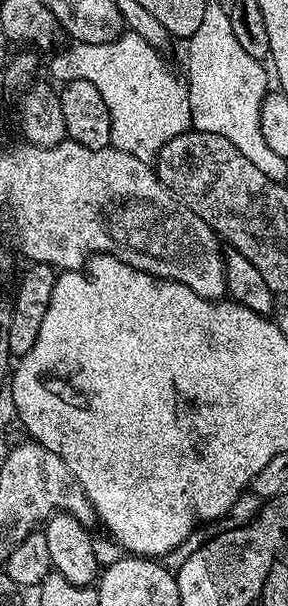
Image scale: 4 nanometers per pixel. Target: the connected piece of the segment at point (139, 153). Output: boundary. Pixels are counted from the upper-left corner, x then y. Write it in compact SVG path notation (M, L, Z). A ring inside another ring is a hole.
M124 32L121 37L108 44L71 43L70 48L53 56L48 64L49 79L58 84L65 84L74 79L86 79L99 89L108 107L112 120L111 145L115 149L136 156L141 162L151 163L168 140L191 129L191 104L187 85L168 68L162 58L162 52L148 44L143 37L133 32Z

